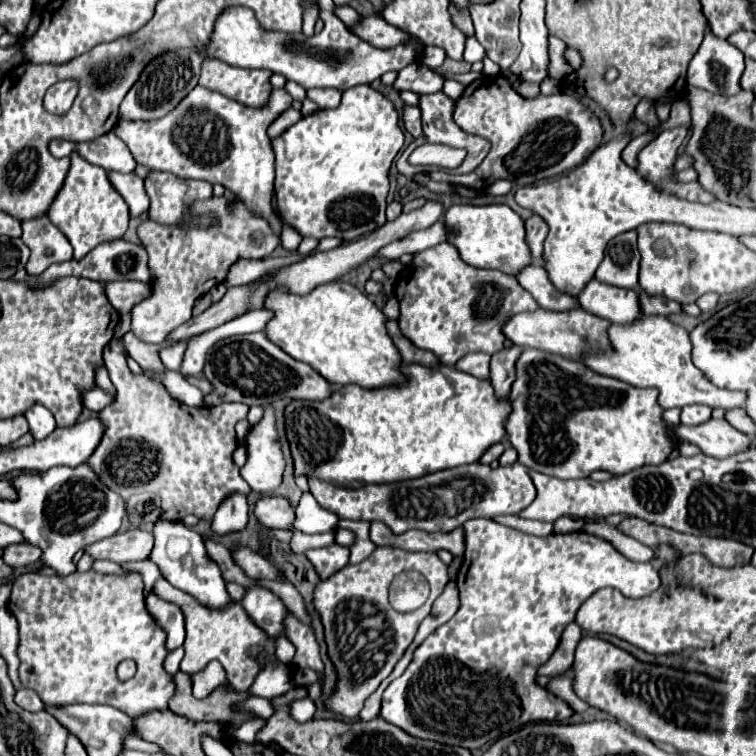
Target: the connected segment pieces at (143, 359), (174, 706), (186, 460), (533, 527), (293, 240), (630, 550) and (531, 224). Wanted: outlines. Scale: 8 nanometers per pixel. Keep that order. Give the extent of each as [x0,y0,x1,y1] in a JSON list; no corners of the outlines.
[[123,332,171,370],[169,672,255,730],[89,340,251,522],[495,516,553,536],[281,222,301,252],[582,520,653,562],[525,216,547,260]]

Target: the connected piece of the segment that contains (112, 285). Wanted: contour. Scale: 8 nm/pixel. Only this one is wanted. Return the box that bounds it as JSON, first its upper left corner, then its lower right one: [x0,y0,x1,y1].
[105,280,153,316]

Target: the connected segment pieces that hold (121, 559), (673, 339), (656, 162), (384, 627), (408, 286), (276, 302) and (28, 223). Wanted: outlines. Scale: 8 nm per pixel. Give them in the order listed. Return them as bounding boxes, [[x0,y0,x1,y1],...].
[[85,528,153,564],[583,316,745,410],[635,128,715,204],[313,520,459,720],[395,242,539,366],[265,280,407,390],[21,216,73,274]]

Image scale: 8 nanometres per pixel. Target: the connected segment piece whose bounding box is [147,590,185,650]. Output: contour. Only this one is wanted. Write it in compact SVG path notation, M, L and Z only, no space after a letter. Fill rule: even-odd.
M153 590L147 592L147 608L153 612L155 620L167 630L167 648L175 650L185 640L185 616L183 610L177 604L171 604L167 600L159 600Z

